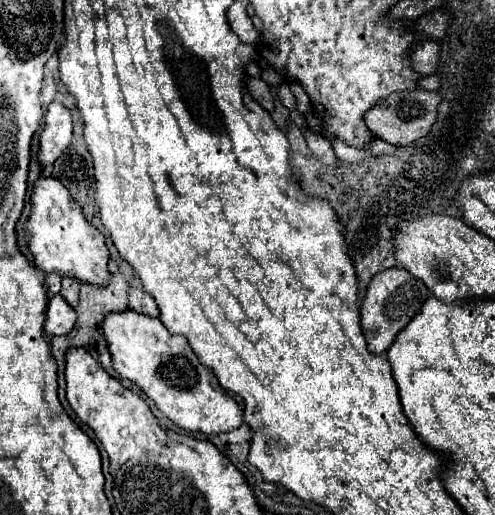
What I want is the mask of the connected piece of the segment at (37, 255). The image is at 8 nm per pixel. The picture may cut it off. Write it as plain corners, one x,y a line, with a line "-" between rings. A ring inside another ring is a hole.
38,177
30,197
30,217
26,223
28,249
34,255
36,267
42,271
54,271
62,277
76,277
82,283
104,285
110,279
108,273
108,247
104,235
86,221
80,205
72,199
68,189
58,179

